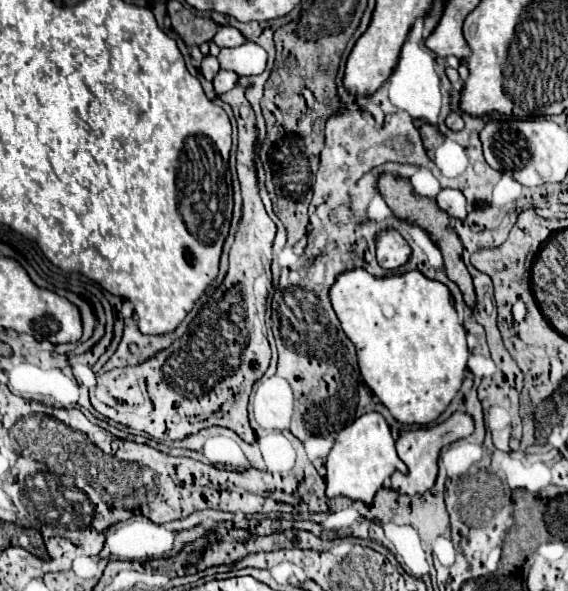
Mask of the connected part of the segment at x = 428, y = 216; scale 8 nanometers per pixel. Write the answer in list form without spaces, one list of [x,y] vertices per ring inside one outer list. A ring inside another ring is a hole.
[[[382,174],[380,180],[378,180],[378,190],[382,194],[382,198],[386,200],[388,208],[394,212],[396,218],[404,220],[404,222],[410,222],[410,224],[416,224],[420,226],[422,230],[426,230],[432,238],[432,242],[440,248],[442,256],[444,256],[444,270],[446,270],[446,276],[458,284],[460,292],[462,292],[462,298],[466,302],[466,306],[470,310],[476,308],[476,292],[474,292],[474,286],[472,286],[472,276],[468,274],[464,262],[462,262],[462,244],[460,244],[460,238],[456,234],[456,230],[450,226],[450,218],[446,212],[442,212],[436,204],[436,200],[432,198],[424,198],[420,194],[414,192],[410,180],[402,180],[402,178],[394,178],[392,174]]]

